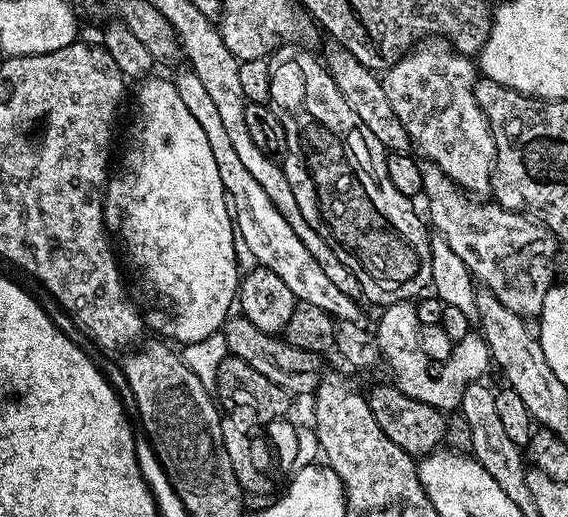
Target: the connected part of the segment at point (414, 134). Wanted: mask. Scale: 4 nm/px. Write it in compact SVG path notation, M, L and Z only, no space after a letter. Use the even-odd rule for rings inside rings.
M427 39L418 49L406 54L397 64L385 71L381 79L387 99L409 141L422 150L426 160L440 167L465 193L474 196L488 194L493 187L497 150L490 120L484 116L475 96L475 84L478 81L475 61L469 55L459 53L445 39Z

